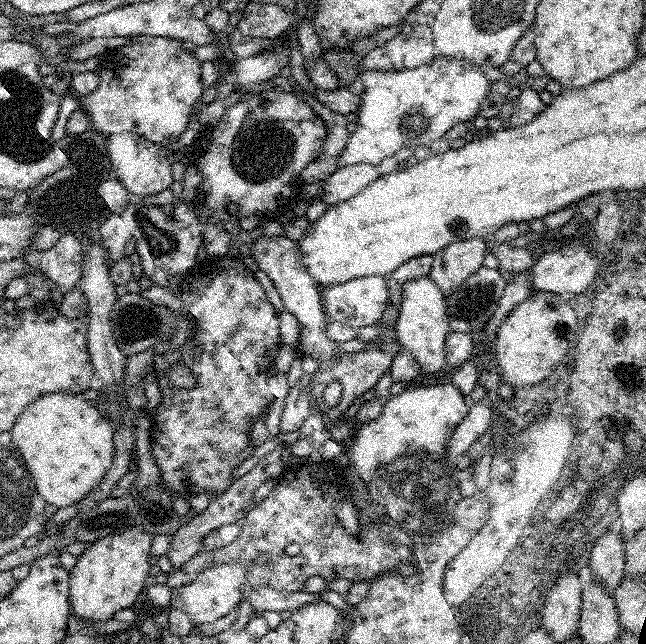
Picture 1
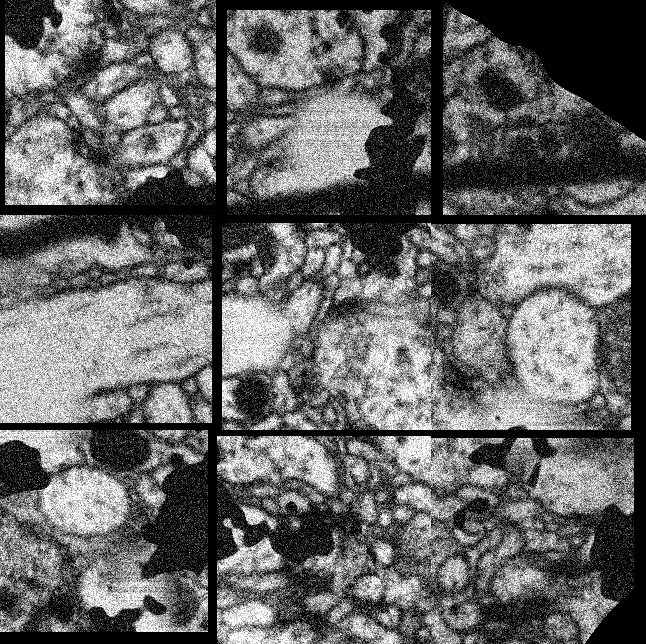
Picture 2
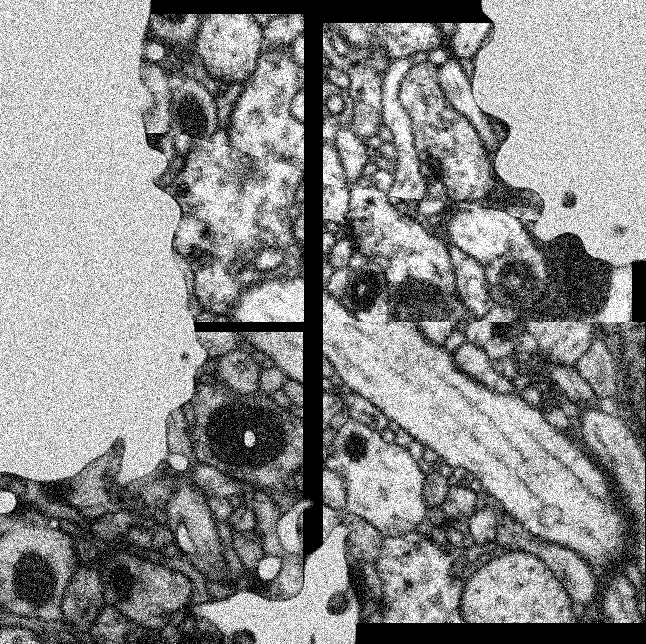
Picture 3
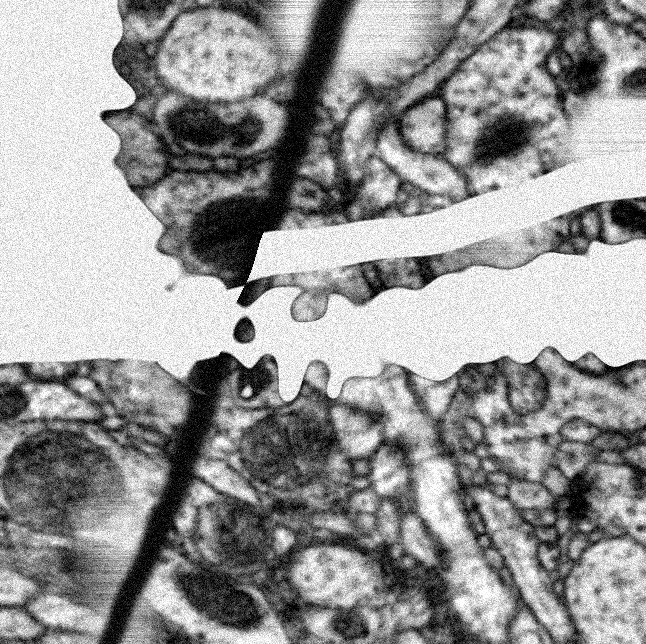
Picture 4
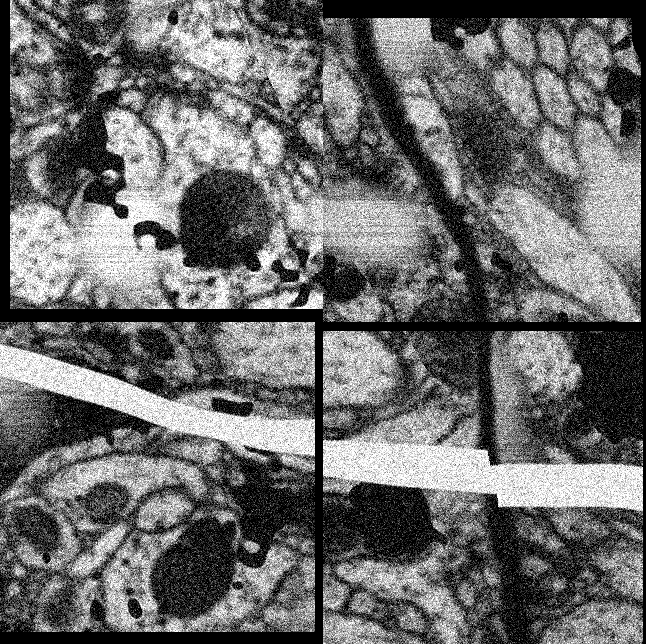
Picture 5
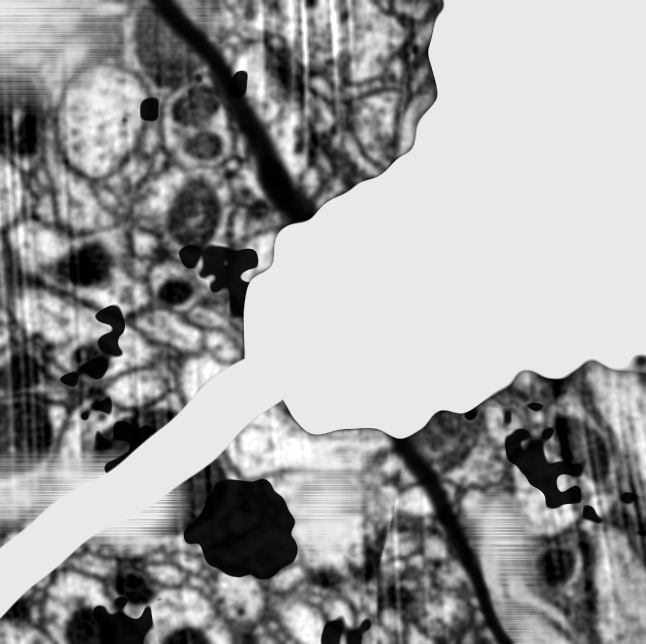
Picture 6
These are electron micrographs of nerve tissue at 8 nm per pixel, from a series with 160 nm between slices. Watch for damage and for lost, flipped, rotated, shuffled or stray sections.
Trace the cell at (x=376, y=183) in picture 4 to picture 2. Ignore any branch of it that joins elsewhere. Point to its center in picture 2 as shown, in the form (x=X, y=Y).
(x=303, y=302)

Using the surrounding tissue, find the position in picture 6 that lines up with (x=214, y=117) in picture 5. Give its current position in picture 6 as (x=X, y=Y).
(x=287, y=104)

